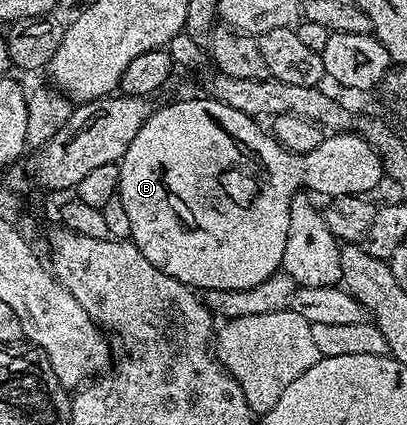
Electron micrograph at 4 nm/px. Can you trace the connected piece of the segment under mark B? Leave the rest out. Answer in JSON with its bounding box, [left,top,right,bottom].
[118,97,384,292]

